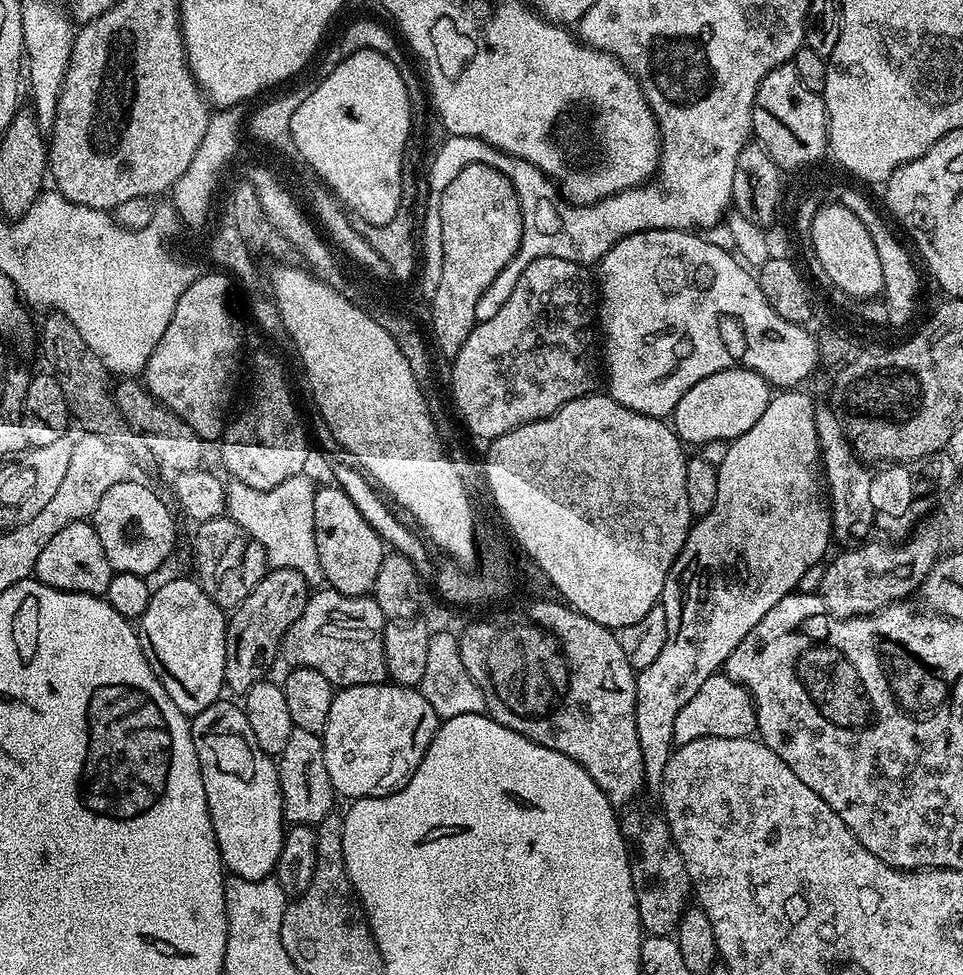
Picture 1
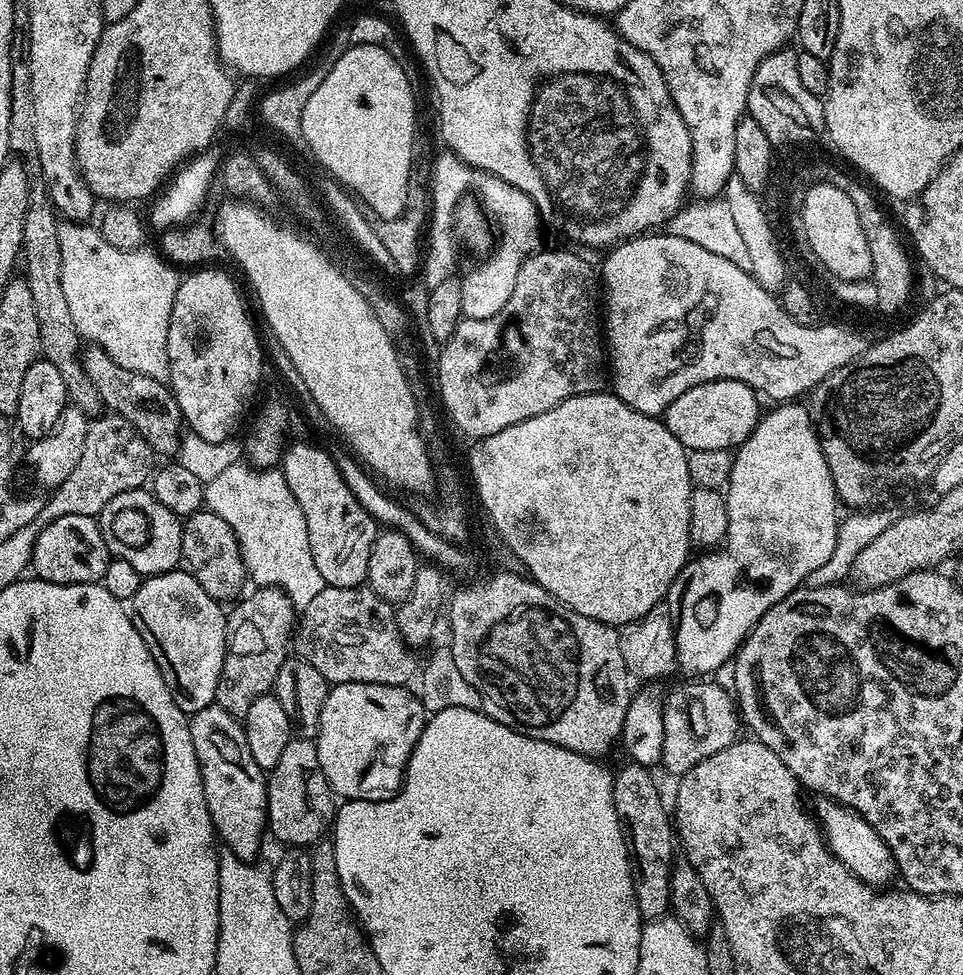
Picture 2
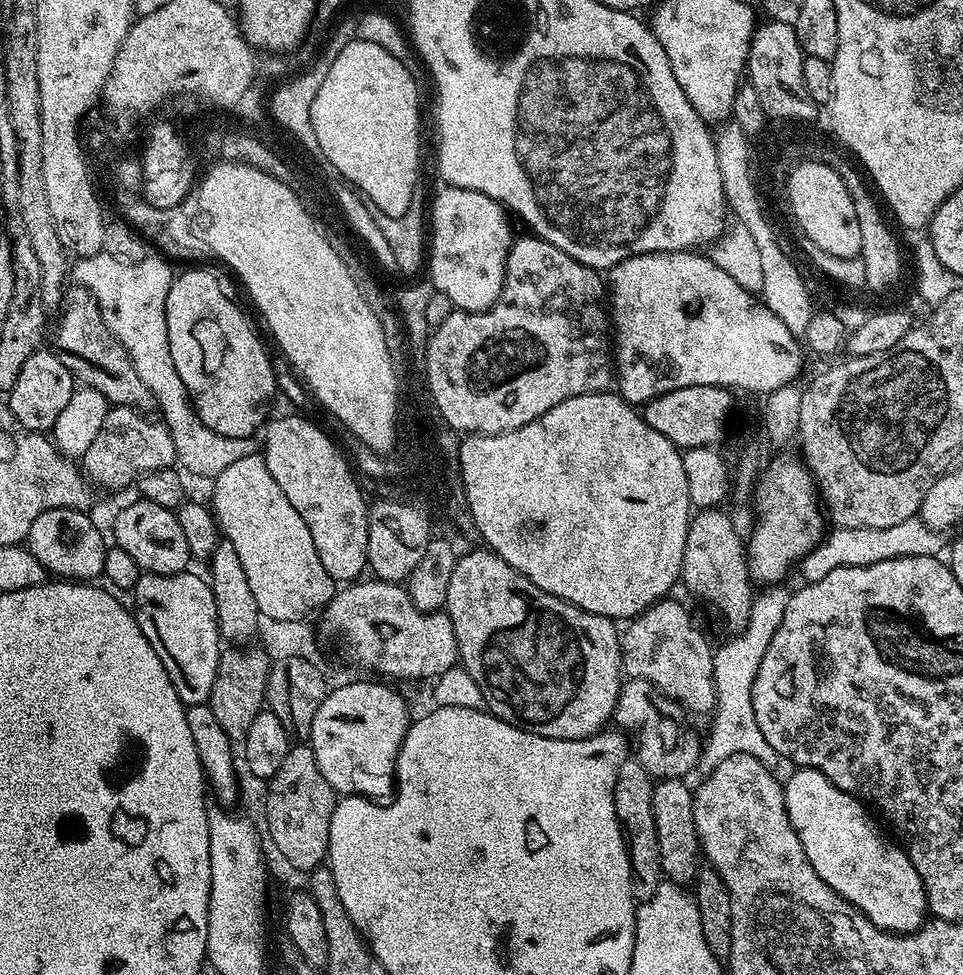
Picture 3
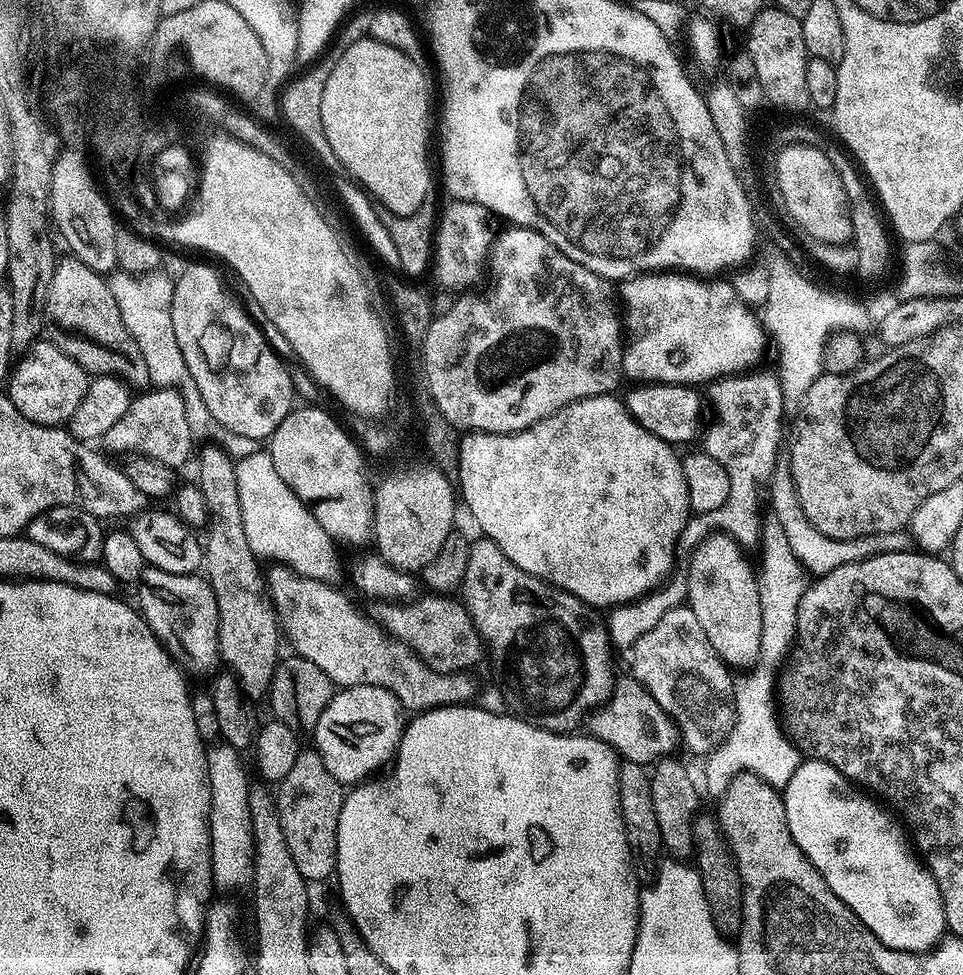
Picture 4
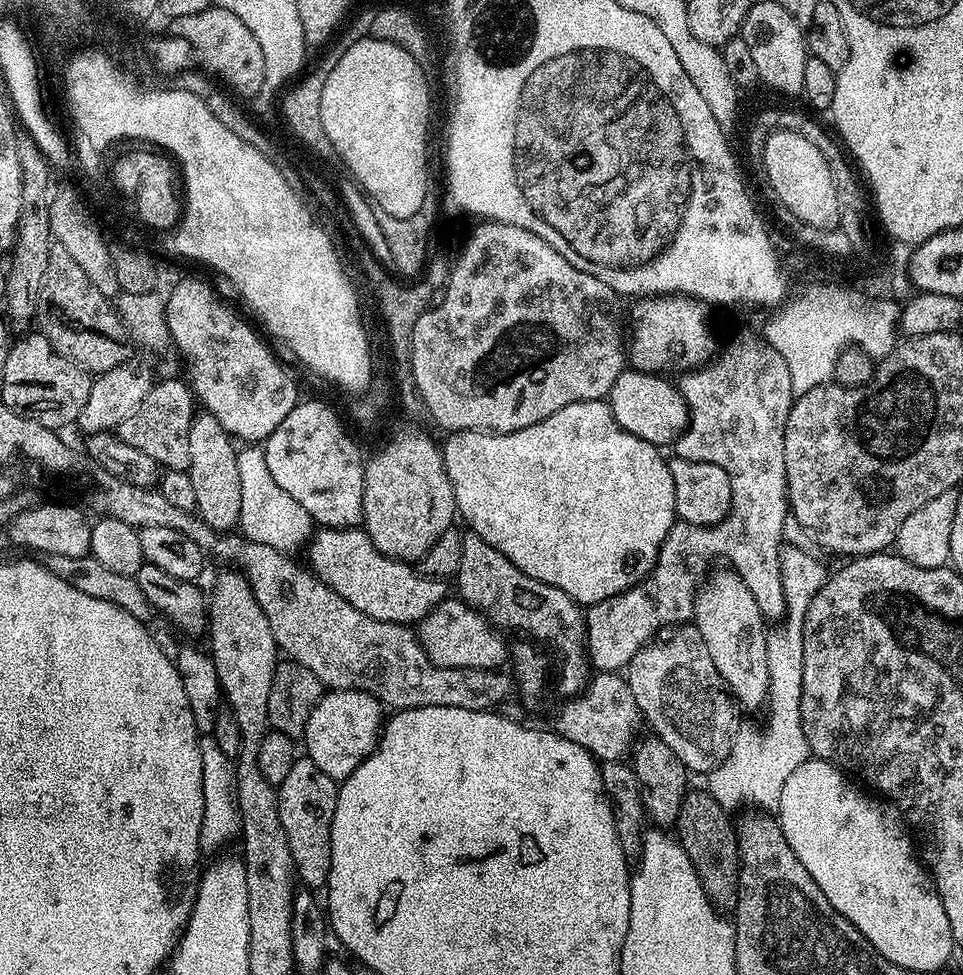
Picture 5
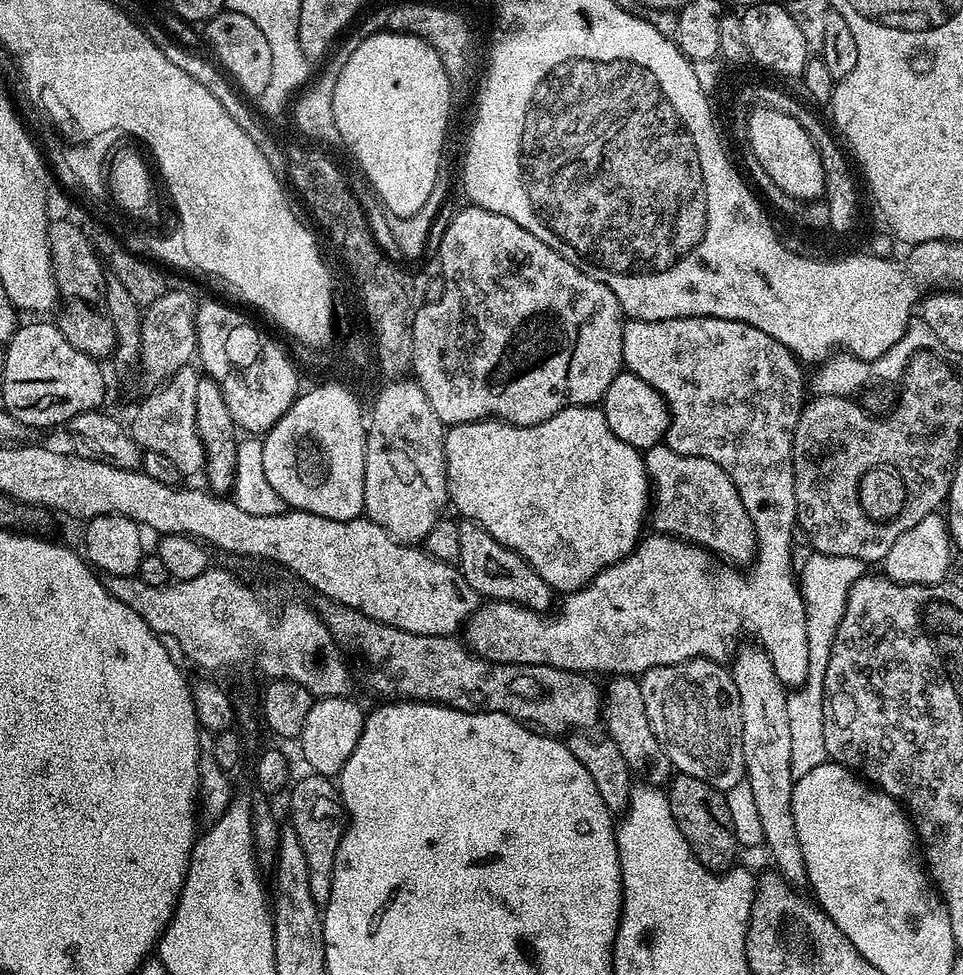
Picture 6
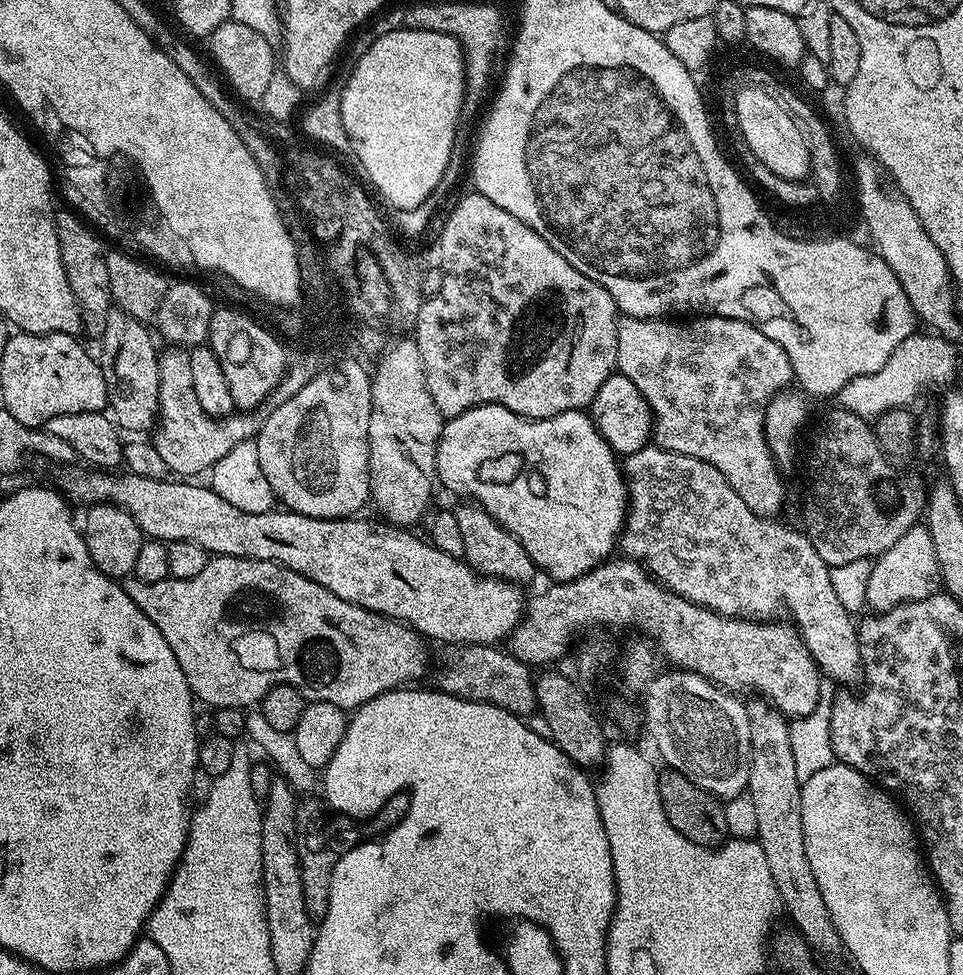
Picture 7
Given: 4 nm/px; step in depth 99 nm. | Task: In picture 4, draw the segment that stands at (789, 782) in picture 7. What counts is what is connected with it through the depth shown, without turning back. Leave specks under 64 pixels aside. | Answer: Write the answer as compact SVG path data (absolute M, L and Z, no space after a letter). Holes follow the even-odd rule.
M727 534L709 537L696 546L691 556L686 571L687 607L694 610L702 631L710 638L710 646L714 646L729 669L751 669L759 661L762 642L760 582L753 564L744 557L747 556L745 549Z

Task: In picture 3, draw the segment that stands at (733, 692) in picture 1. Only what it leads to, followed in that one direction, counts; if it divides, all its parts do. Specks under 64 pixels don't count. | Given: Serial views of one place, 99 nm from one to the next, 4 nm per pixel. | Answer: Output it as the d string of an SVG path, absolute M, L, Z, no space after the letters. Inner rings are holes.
M631 678L623 681L620 689L620 697L616 703L615 723L621 729L633 728L640 741L635 741L634 756L640 761L647 772L657 781L675 780L687 777L687 772L697 767L700 760L701 741L696 741L688 732L680 729L680 724L668 712L660 712L656 704L648 704L648 692L650 686L645 680Z

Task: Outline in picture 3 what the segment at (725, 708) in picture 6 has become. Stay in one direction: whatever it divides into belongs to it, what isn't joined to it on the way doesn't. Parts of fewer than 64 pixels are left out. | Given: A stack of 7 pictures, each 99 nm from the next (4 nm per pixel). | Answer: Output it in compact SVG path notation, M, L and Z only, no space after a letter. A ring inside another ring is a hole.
M665 598L663 600L657 600L656 603L650 605L645 612L641 612L639 616L635 617L635 619L633 619L631 623L627 625L627 627L629 626L628 629L623 629L622 635L620 637L620 663L622 665L622 672L625 677L634 680L645 680L646 683L653 689L661 688L661 690L664 691L670 699L677 700L677 702L680 703L686 711L693 712L693 714L696 716L704 716L708 712L708 716L716 711L715 684L712 681L712 654L714 648L713 645L708 645L707 638L704 637L698 629L696 629L696 624L694 621L692 621L691 614L688 613L678 601L672 599L673 598Z

